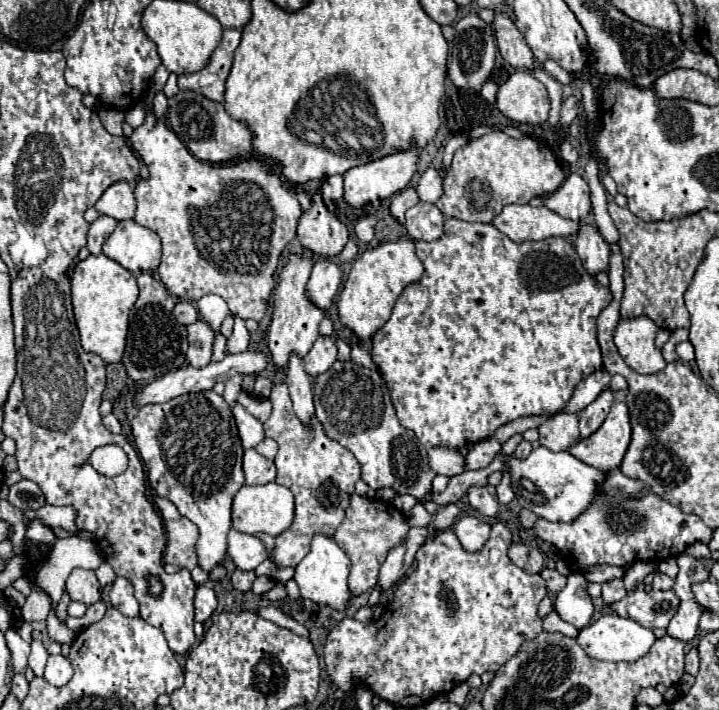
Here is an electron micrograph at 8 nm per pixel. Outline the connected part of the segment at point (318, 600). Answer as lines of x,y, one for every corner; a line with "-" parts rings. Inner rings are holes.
314,535
312,549
304,557
304,561
300,561
300,565
296,567
294,579
306,601
312,601
316,605
328,605
336,611
344,611
348,607
348,601
352,599
352,593
348,587
348,575
350,575
348,555
330,537

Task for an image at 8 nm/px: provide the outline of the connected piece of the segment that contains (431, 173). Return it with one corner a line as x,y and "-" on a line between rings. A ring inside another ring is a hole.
428,167
428,169
422,173
422,177
420,177
416,189
418,189
420,201
436,203
436,201
442,197
442,193
444,193
440,173
438,173
434,167

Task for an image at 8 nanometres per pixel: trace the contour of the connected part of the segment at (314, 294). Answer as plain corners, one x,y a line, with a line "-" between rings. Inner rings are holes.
332,259
316,261
306,285
308,301
312,301
318,309
326,311
338,293
340,281
342,281
342,273

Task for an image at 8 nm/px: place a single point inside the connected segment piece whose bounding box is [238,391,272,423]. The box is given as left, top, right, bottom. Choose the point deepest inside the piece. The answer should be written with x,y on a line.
260,408

